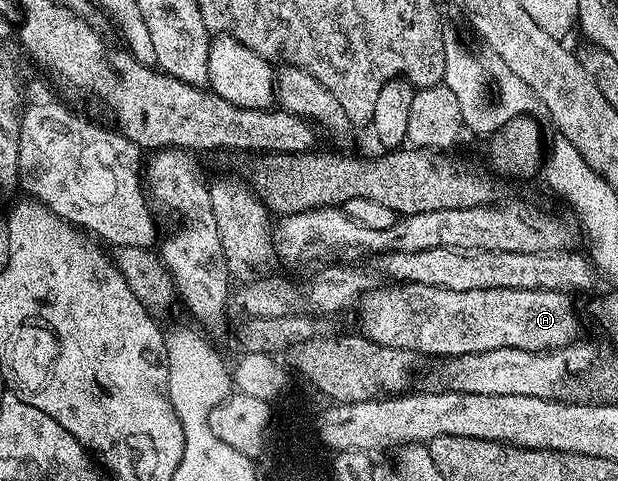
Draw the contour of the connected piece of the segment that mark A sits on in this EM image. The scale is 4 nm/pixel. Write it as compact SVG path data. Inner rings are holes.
M394 282L389 285L391 288L380 288L378 290L373 289L368 293L365 293L357 305L356 313L358 312L358 320L362 323L362 328L360 328L361 335L367 336L372 342L376 342L380 346L385 348L403 348L405 352L411 354L419 354L418 352L423 352L426 356L438 356L437 358L449 358L451 356L463 356L464 354L476 354L477 352L483 352L484 350L496 350L497 348L515 348L516 350L528 350L529 352L548 352L555 348L566 348L570 344L575 343L579 339L578 336L578 320L574 317L574 312L570 309L570 300L565 291L562 290L551 290L548 288L489 288L488 290L444 290L440 286L424 286L423 284L407 284L405 282Z

